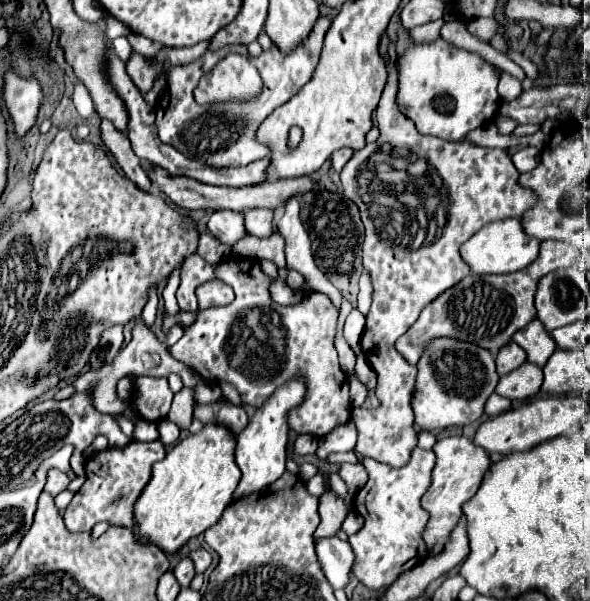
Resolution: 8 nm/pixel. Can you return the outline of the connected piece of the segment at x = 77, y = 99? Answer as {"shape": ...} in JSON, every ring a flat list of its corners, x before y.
{"shape":[[77,81,75,83,75,91,73,91,73,103,75,103,75,107,77,107,77,111,79,111,79,115,81,117,89,117,93,111,95,111,95,107,93,107,93,101,91,101,91,95,89,95,89,91,85,89,85,85,81,83,81,81]]}

